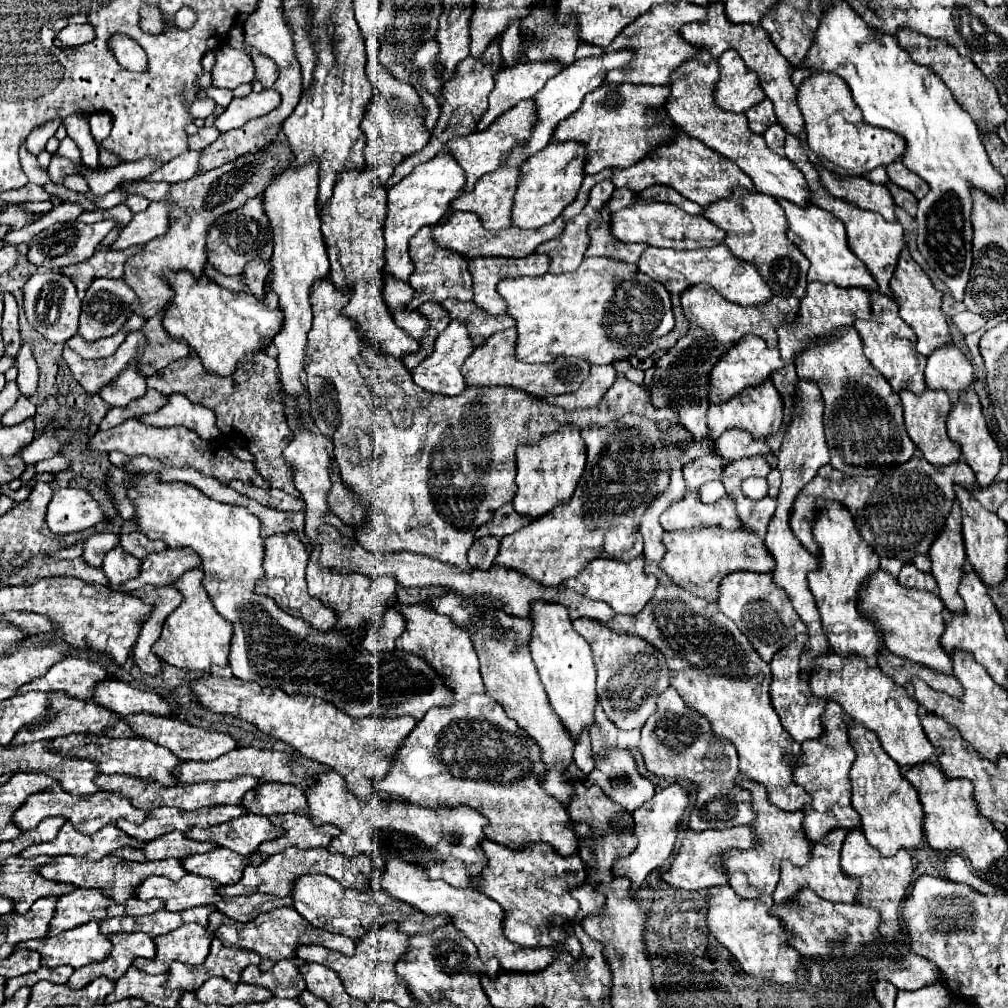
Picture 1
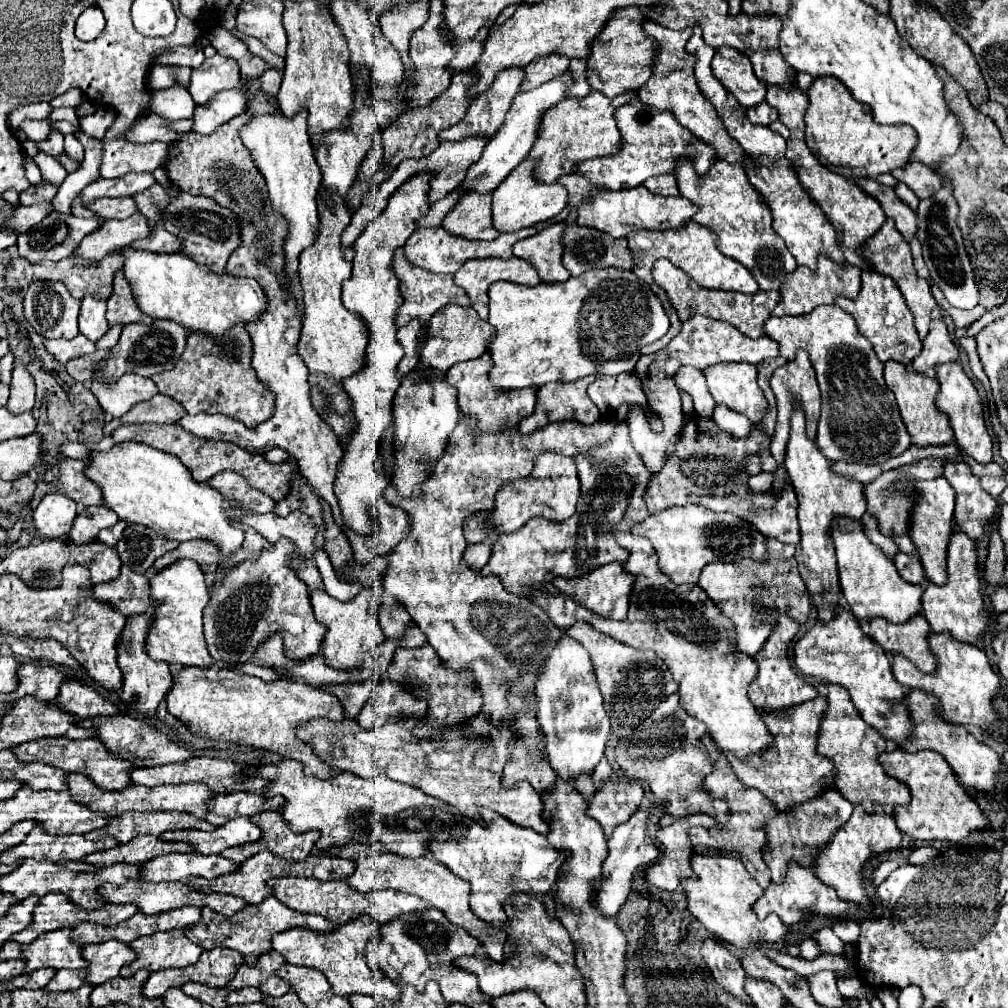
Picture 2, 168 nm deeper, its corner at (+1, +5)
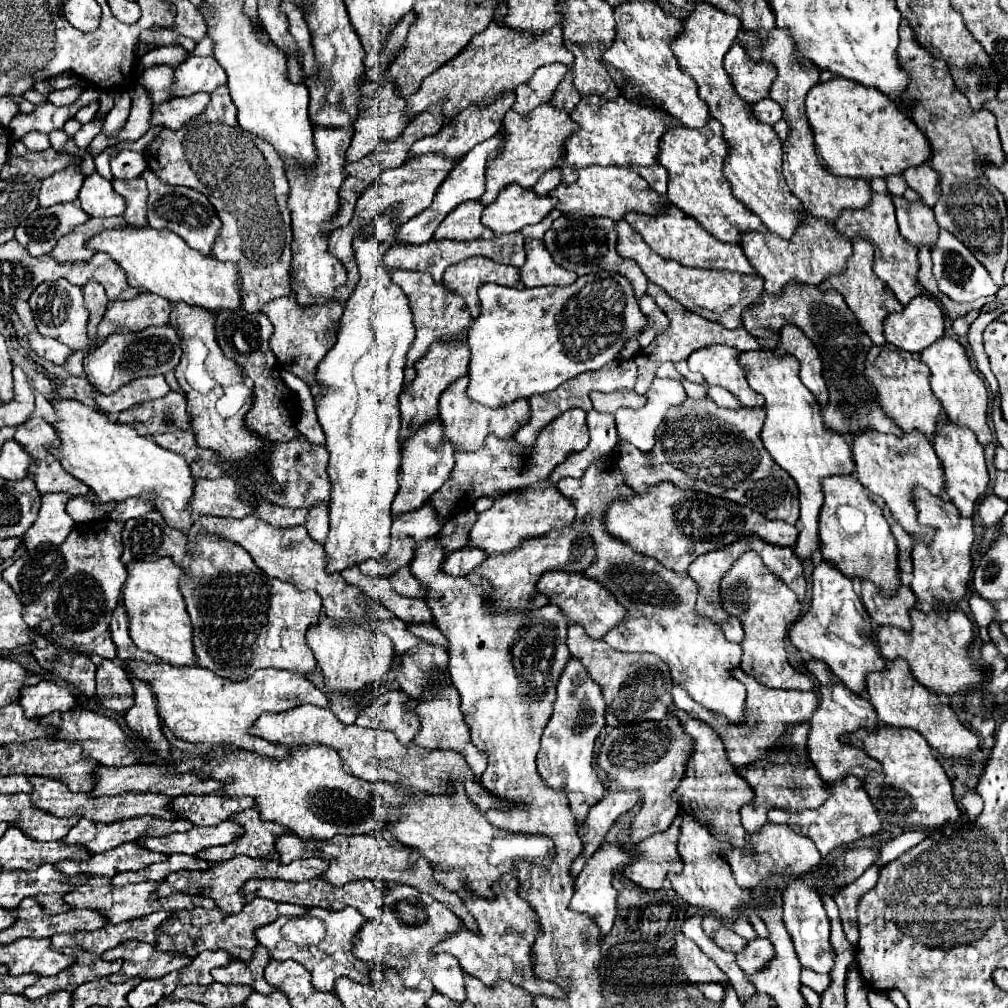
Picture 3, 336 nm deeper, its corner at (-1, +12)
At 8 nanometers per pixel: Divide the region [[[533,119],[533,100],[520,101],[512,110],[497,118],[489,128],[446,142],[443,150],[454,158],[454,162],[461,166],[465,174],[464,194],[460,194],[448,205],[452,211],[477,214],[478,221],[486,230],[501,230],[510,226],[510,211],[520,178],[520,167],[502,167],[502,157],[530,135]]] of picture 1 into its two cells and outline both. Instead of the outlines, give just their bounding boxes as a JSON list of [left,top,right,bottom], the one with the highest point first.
[[443,100,533,193],[449,167,520,230]]

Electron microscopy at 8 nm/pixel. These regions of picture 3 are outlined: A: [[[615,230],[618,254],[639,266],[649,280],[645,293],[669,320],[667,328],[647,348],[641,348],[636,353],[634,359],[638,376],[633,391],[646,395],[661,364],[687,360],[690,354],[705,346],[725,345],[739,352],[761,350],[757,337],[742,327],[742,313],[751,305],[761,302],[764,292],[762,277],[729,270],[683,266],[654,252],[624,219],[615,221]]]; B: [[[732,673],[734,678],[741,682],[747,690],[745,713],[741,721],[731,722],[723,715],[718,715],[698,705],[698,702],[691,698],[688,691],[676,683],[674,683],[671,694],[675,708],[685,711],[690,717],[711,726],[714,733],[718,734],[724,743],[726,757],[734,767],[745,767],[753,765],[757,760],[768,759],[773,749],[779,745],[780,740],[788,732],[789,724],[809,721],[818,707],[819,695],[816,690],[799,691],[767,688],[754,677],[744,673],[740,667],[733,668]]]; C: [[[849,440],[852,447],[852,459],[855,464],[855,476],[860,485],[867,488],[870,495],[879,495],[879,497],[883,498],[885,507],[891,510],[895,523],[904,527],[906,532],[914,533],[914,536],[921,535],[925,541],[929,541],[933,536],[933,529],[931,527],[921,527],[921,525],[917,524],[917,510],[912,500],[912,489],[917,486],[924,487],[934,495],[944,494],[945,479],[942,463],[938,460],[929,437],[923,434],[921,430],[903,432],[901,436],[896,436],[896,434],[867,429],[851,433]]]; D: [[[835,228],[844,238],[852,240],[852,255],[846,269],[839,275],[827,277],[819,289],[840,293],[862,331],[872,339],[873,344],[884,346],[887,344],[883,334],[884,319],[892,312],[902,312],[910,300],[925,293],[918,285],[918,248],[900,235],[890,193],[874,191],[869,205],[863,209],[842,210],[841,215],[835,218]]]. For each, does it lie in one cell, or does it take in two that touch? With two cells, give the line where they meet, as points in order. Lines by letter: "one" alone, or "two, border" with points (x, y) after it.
A: two, border (649, 282), (658, 285), (691, 312), (717, 321), (725, 327), (741, 326)
B: one
C: one
D: two, border (851, 239), (858, 236), (871, 244), (873, 247), (873, 271), (903, 305)

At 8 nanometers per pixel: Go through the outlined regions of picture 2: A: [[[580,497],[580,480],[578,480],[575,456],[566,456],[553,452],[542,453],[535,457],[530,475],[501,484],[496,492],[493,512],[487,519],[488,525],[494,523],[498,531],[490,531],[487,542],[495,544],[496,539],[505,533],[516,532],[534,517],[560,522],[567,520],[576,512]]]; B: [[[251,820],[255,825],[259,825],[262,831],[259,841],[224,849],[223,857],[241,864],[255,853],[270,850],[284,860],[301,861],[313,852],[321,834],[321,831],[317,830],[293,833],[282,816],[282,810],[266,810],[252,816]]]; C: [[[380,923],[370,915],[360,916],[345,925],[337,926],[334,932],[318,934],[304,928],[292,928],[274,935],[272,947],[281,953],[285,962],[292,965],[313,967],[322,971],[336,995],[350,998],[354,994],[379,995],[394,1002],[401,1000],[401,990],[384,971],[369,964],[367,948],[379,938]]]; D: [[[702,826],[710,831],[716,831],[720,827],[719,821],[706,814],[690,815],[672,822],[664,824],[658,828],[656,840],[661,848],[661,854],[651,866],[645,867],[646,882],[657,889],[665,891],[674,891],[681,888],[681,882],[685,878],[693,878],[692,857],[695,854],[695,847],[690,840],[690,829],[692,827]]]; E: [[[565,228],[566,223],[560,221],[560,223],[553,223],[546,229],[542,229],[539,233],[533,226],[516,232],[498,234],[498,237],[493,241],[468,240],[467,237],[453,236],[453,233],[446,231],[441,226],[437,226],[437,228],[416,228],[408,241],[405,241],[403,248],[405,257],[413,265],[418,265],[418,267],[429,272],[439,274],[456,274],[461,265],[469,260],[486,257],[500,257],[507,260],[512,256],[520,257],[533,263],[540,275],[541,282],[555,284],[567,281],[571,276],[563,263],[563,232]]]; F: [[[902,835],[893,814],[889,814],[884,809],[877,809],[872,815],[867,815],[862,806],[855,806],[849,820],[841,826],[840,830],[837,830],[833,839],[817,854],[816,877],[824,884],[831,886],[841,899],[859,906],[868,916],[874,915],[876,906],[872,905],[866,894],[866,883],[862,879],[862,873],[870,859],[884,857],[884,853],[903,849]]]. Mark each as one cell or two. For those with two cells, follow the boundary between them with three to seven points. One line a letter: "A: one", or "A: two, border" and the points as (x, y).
A: one
B: one
C: one
D: one
E: two, border (537, 233), (520, 239), (512, 247), (513, 255)
F: one

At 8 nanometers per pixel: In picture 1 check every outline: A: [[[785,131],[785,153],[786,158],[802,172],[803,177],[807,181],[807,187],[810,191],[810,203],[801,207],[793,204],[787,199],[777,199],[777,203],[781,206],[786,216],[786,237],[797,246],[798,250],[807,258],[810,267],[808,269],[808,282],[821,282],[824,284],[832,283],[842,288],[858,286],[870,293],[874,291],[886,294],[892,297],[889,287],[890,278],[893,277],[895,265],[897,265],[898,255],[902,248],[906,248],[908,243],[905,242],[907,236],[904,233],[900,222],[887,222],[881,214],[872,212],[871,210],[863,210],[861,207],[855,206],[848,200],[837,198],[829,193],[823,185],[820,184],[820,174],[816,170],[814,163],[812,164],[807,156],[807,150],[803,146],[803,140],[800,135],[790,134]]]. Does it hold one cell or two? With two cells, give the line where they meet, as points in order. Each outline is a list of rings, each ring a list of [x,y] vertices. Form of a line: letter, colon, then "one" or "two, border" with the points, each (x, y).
A: two, border (809, 203), (831, 212), (843, 224), (848, 248), (864, 265), (878, 290)

